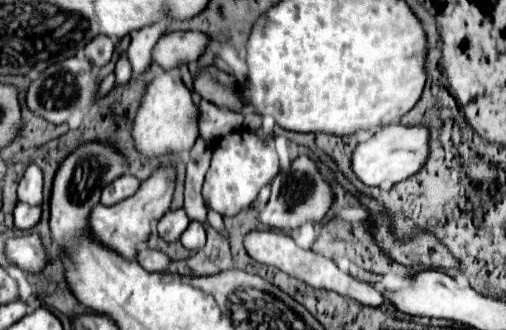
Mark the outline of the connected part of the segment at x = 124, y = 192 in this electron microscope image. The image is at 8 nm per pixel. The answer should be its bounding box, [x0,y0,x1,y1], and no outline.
[102,174,140,206]

